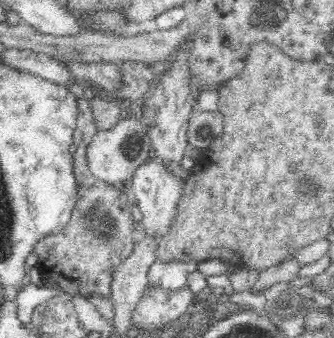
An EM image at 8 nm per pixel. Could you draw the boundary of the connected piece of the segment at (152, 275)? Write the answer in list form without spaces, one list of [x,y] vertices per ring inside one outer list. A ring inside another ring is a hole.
[[[157,259],[148,267],[146,283],[144,287],[147,293],[159,289],[159,291],[182,291],[187,287],[186,278],[189,273],[197,270],[196,263],[184,264],[182,262],[166,262]]]

